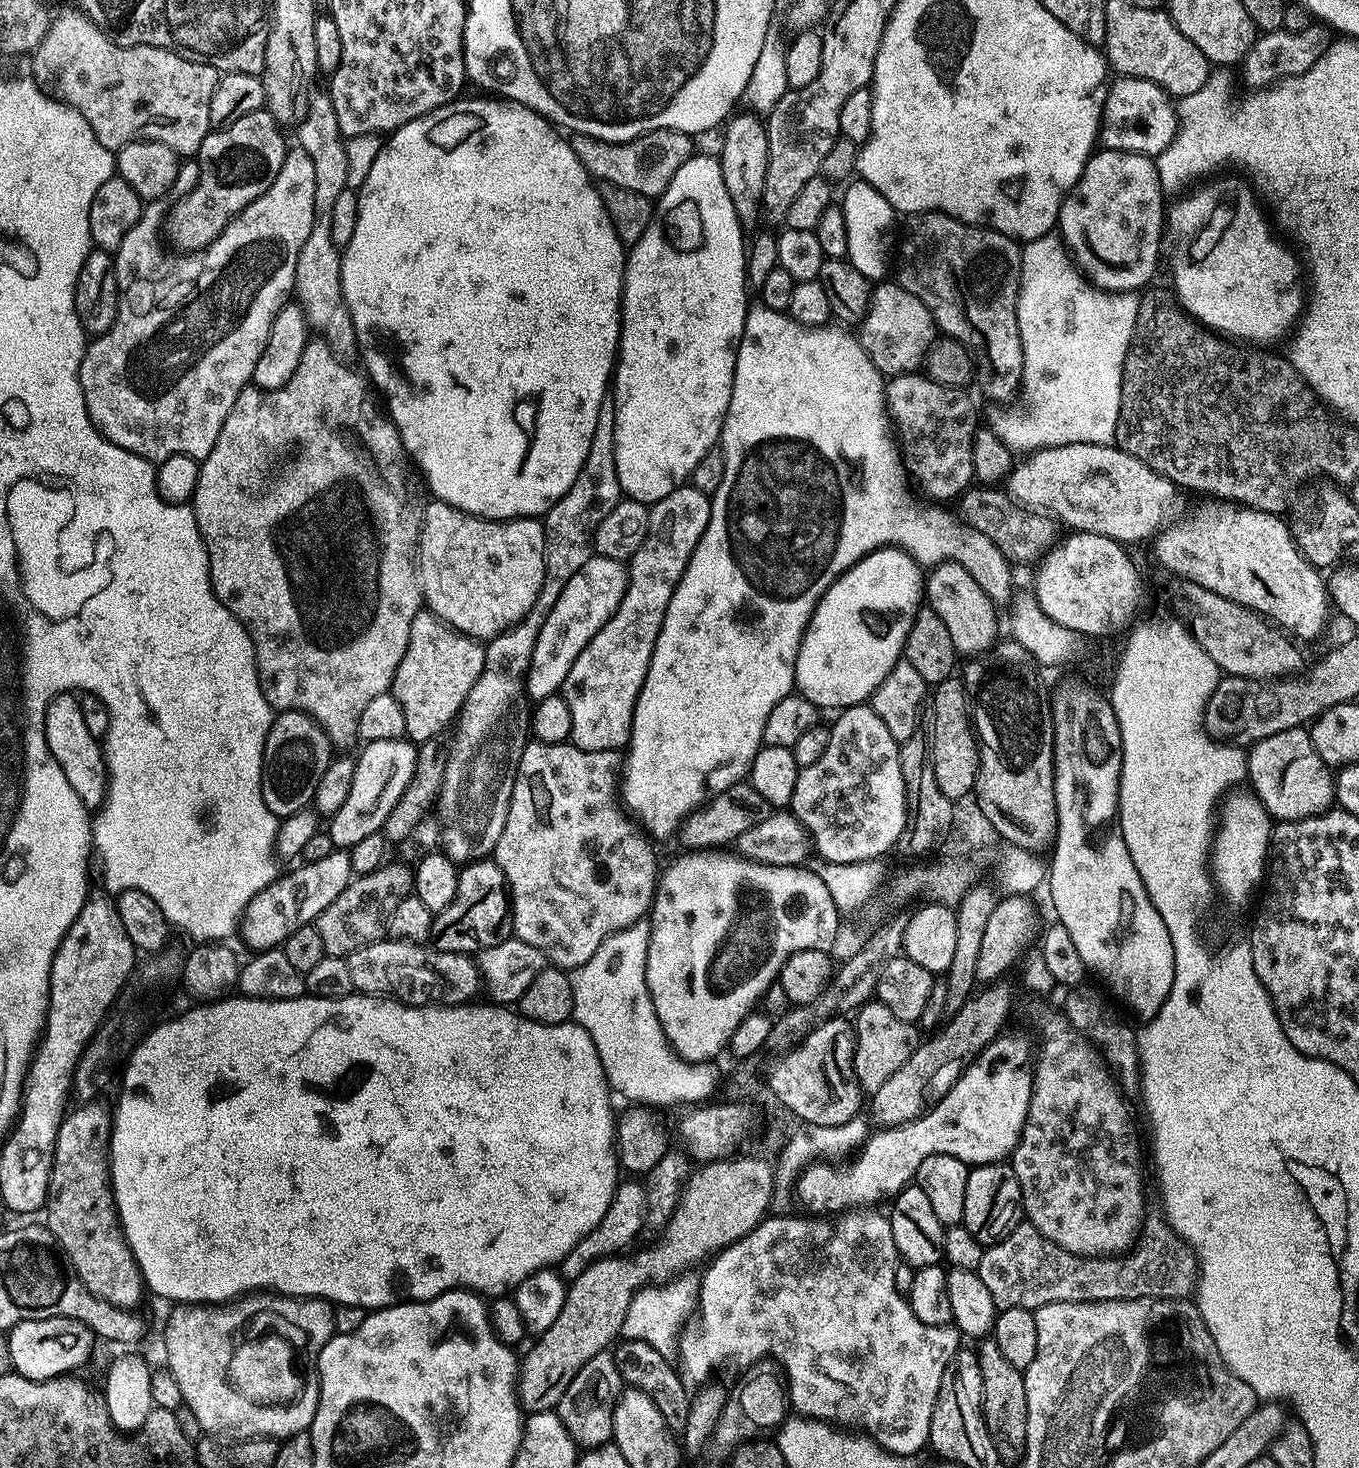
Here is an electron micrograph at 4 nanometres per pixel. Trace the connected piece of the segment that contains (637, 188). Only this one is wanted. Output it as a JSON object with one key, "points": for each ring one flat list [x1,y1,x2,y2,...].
{"points":[[659,128,621,144,608,144,605,140,578,132,571,137,570,143,578,162,582,162,589,176,649,198,661,196,666,186,670,186,670,178,678,174,678,166,694,155,693,137,687,132,675,132,669,128]]}

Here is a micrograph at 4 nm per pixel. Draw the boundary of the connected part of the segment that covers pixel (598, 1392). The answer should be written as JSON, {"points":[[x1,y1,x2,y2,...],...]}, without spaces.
{"points":[[605,1350,594,1354,594,1358,590,1358,590,1362,586,1362,582,1370,578,1370,574,1382,566,1386,566,1394,562,1394,559,1404,554,1409,566,1426,572,1441,584,1450,597,1448,612,1440,614,1410,618,1396,615,1391,612,1393,612,1380,604,1372,615,1373,618,1364,613,1353,612,1356,610,1353,611,1351]]}

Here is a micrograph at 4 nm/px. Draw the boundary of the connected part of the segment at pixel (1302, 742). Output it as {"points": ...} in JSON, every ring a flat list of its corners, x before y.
{"points":[[1301,726,1282,730,1257,740,1246,756,1248,762,1247,783,1264,803,1268,815,1277,821,1305,820,1311,816,1323,816,1337,799,1334,772,1314,750,1311,731]]}

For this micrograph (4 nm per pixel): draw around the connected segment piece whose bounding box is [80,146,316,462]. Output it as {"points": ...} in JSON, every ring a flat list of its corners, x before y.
{"points":[[299,146,289,147,284,153,282,170,278,170,278,178,250,206,246,206,237,216,231,217,224,229,216,235,216,239,203,250,192,250,187,254,171,256,164,252,160,245,162,225,170,204,167,199,149,200,143,205,138,222,122,238,122,246,114,253,116,262,116,285,120,291,120,301,116,304,116,317,106,330,95,337,96,340,84,349,82,366,80,367,80,385,86,402,86,410,94,422,94,426,110,442,122,446,122,450,130,450,142,458,159,462,171,456,188,456,191,460,203,462,214,450,214,442,226,422,226,414,230,414,230,406,238,398,243,388,252,384,254,366,258,366,258,358,262,358,262,350,266,350,266,338,270,338,270,326,281,308,289,303,290,293,294,288,294,270,298,266,298,254,302,250,302,242,310,238,310,230,316,221,314,210,314,162,310,162,310,154]]}

